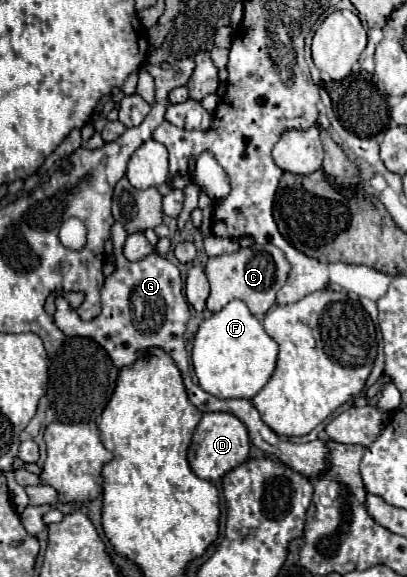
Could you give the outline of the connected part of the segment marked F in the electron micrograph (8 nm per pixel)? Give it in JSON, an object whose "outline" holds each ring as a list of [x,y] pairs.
{"outline":[[[231,300],[199,324],[191,352],[199,386],[217,398],[251,400],[271,378],[277,362],[277,342],[241,300]]]}

